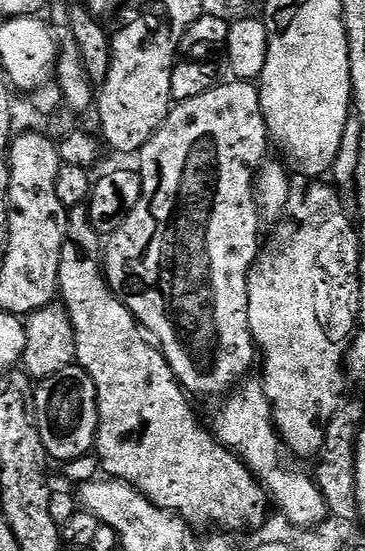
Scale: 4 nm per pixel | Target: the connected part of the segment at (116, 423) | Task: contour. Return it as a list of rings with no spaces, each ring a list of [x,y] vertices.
[[[87,205],[73,206],[68,211],[68,227],[66,236],[62,244],[60,253],[60,267],[58,268],[58,280],[60,289],[58,291],[59,301],[68,309],[70,320],[74,324],[74,336],[76,337],[76,361],[75,365],[80,366],[94,380],[96,385],[96,395],[98,396],[98,408],[100,409],[100,426],[96,430],[96,444],[94,447],[95,457],[100,459],[100,464],[105,475],[111,476],[116,480],[123,480],[131,483],[132,486],[140,489],[151,502],[163,510],[171,510],[173,514],[179,516],[185,523],[201,522],[204,526],[221,526],[219,528],[224,532],[237,532],[244,530],[249,526],[250,529],[256,530],[268,518],[268,506],[270,510],[270,495],[264,489],[264,485],[256,479],[252,469],[240,459],[235,450],[229,450],[227,446],[216,438],[207,425],[200,423],[200,418],[196,415],[196,410],[191,406],[189,395],[176,378],[176,373],[170,368],[166,356],[160,351],[160,347],[146,333],[140,322],[132,315],[130,308],[122,304],[122,300],[108,286],[108,280],[102,265],[102,235],[96,231],[94,224],[88,215]]]

